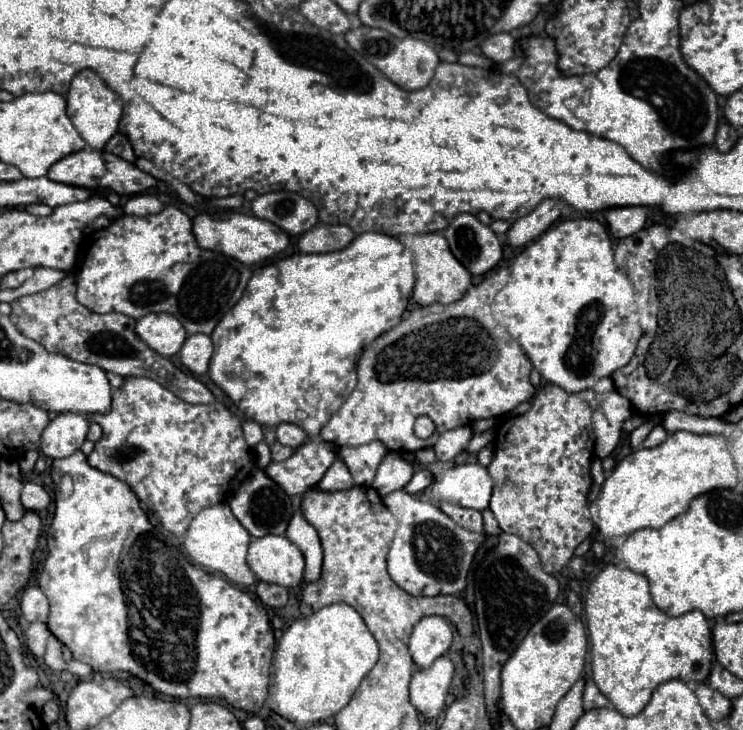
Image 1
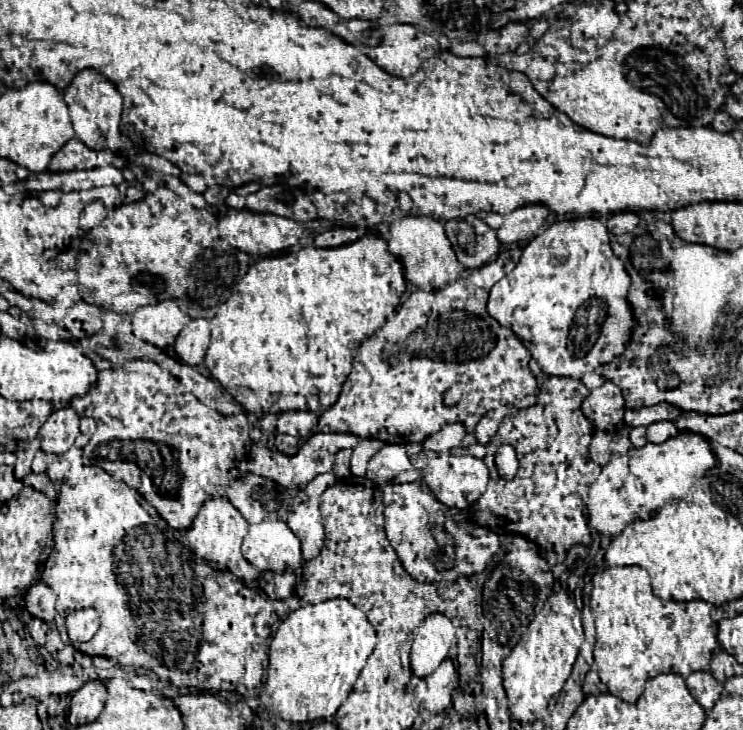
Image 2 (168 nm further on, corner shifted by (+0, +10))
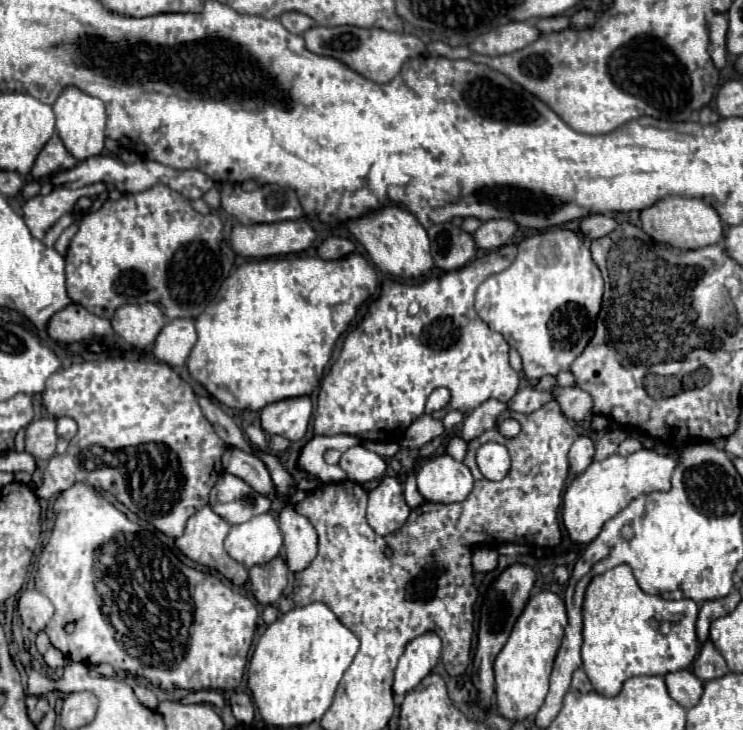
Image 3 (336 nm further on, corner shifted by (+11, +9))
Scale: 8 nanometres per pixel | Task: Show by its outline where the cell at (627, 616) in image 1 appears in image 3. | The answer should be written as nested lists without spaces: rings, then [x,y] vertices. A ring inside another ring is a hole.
[[[618,565],[592,579],[586,589],[582,617],[582,669],[604,697],[616,697],[622,683],[634,675],[666,675],[688,669],[698,655],[698,605],[692,599],[672,601],[644,593],[628,565]]]

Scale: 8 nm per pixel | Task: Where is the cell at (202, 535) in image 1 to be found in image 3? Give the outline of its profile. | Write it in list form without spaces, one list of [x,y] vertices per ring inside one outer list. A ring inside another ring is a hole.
[[[208,505],[204,509],[200,509],[196,515],[192,515],[192,519],[186,525],[186,531],[182,537],[176,539],[176,547],[192,561],[212,567],[218,573],[222,573],[226,579],[230,579],[236,587],[244,585],[248,581],[248,569],[242,563],[236,563],[226,551],[224,551],[224,539],[230,531],[230,523],[226,523],[224,519],[220,519],[220,515],[216,515]]]

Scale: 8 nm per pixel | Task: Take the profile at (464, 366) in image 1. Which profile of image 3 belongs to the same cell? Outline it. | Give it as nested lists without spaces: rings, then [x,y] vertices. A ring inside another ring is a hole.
[[[504,245],[496,251],[490,251],[468,265],[432,275],[428,279],[400,283],[400,281],[384,281],[380,295],[376,301],[368,305],[366,315],[360,323],[346,335],[342,351],[338,359],[332,363],[328,373],[320,383],[318,409],[314,417],[314,433],[316,435],[340,435],[348,433],[358,437],[360,441],[382,441],[382,443],[400,443],[404,437],[404,429],[424,413],[426,399],[438,387],[446,387],[450,391],[450,403],[434,411],[434,419],[442,419],[448,411],[456,409],[462,413],[470,413],[478,405],[488,399],[510,401],[518,389],[518,373],[508,363],[508,343],[506,339],[492,331],[474,311],[474,293],[478,285],[494,273],[500,273],[512,265],[516,259],[516,245]],[[418,303],[418,313],[410,315],[410,305]]]

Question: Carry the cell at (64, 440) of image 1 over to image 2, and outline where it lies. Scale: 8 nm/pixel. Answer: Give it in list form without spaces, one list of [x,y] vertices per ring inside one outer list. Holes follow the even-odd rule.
[[[71,406],[55,408],[39,426],[39,446],[47,454],[63,454],[79,436],[81,418]]]

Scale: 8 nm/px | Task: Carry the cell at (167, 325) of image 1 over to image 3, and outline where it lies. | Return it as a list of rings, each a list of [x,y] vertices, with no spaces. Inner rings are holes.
[[[154,303],[122,305],[112,317],[112,329],[136,349],[148,349],[166,323],[164,313]]]

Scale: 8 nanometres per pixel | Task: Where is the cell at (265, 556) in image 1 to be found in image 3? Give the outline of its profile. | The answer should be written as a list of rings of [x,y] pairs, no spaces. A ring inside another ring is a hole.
[[[270,513],[256,515],[246,523],[230,527],[224,549],[244,567],[254,567],[272,561],[280,553],[282,533]]]

